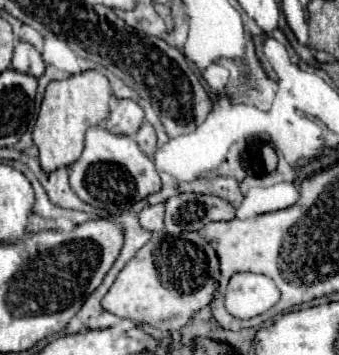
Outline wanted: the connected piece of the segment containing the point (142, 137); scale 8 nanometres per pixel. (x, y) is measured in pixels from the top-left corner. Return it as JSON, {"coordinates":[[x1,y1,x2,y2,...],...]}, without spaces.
{"coordinates":[[149,123,141,125,141,129,135,133,135,141,147,157,153,157,155,149,157,149,157,137,155,137,155,129]]}

